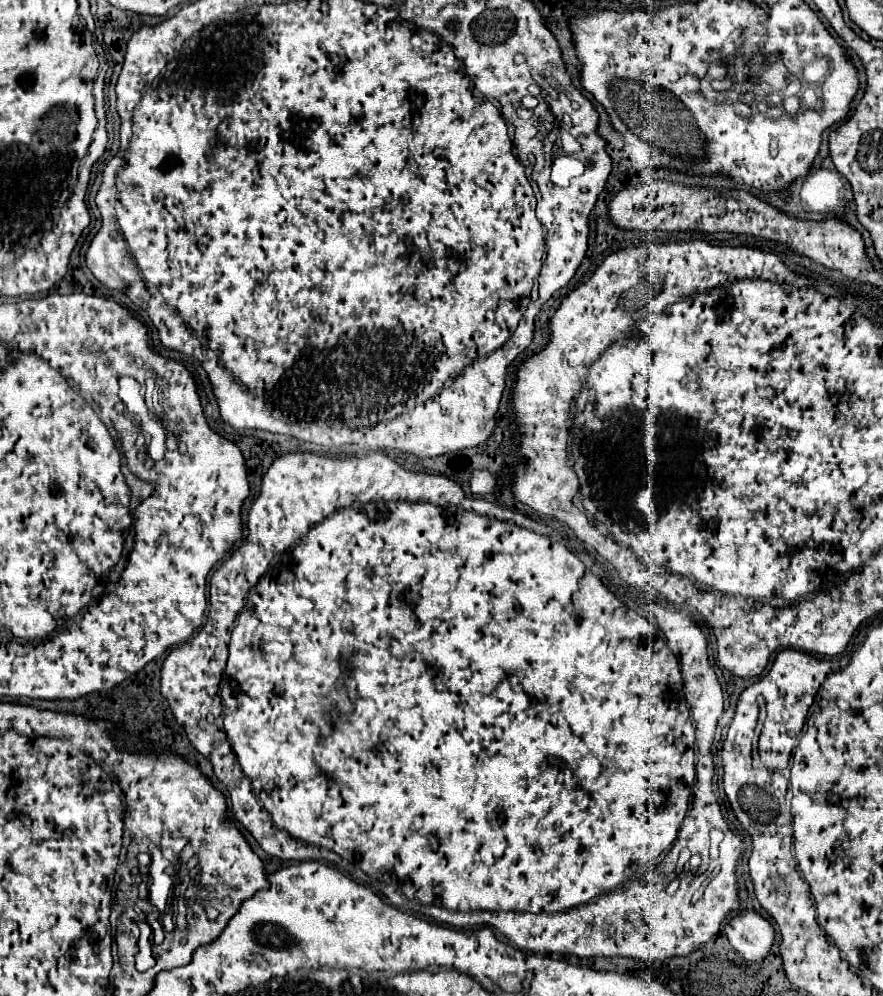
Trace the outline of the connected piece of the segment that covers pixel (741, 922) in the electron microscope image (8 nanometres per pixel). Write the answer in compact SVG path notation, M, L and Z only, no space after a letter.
M748 909L732 919L724 931L730 945L740 953L744 961L762 965L770 957L776 931L754 909Z

